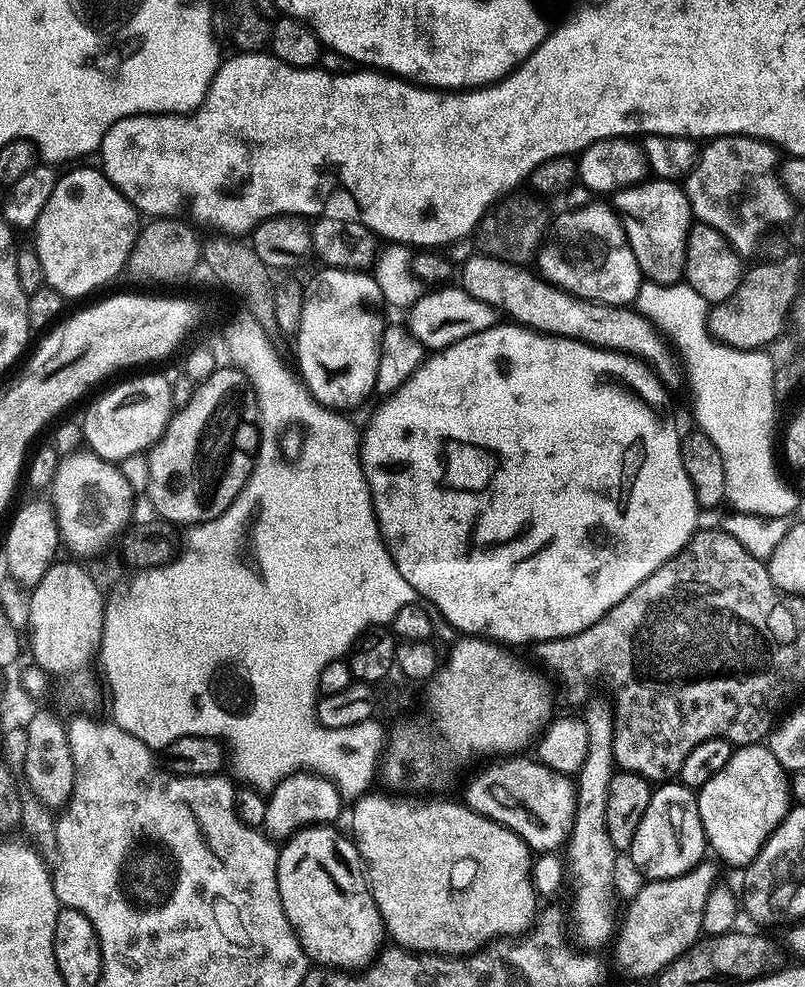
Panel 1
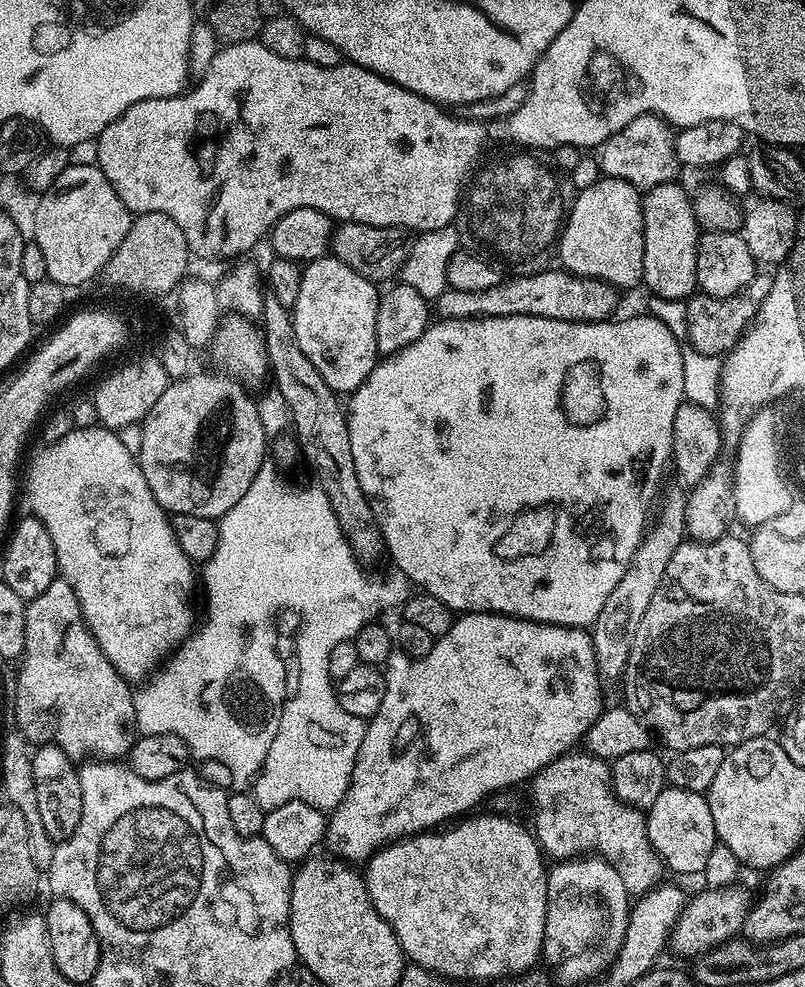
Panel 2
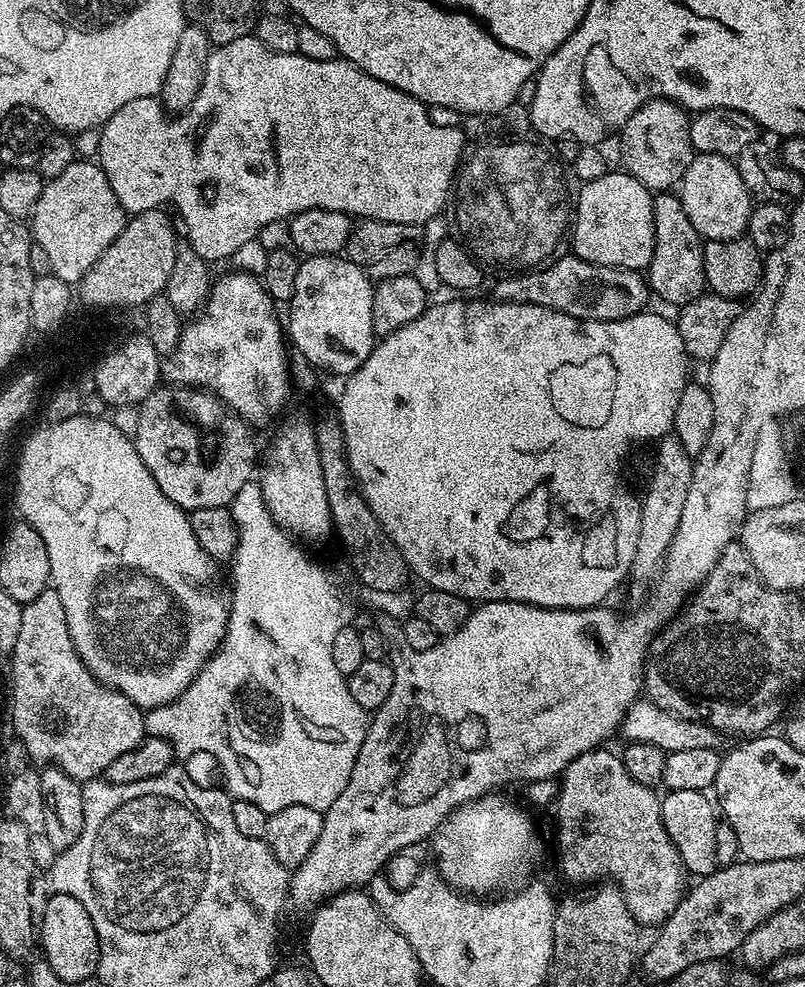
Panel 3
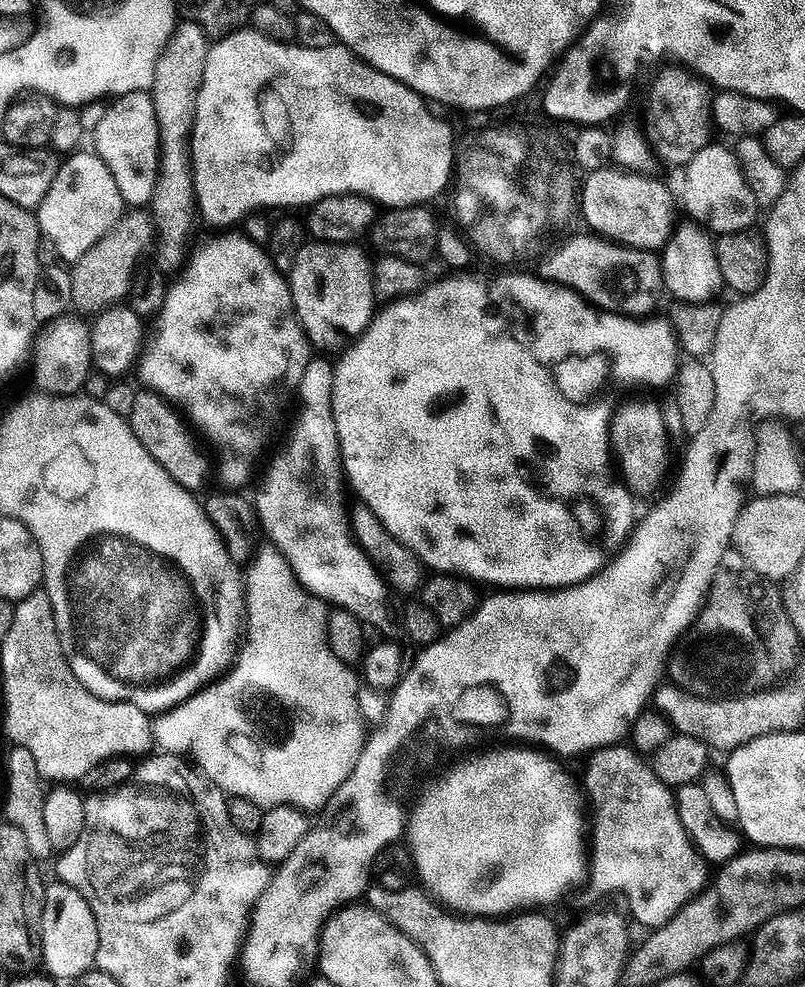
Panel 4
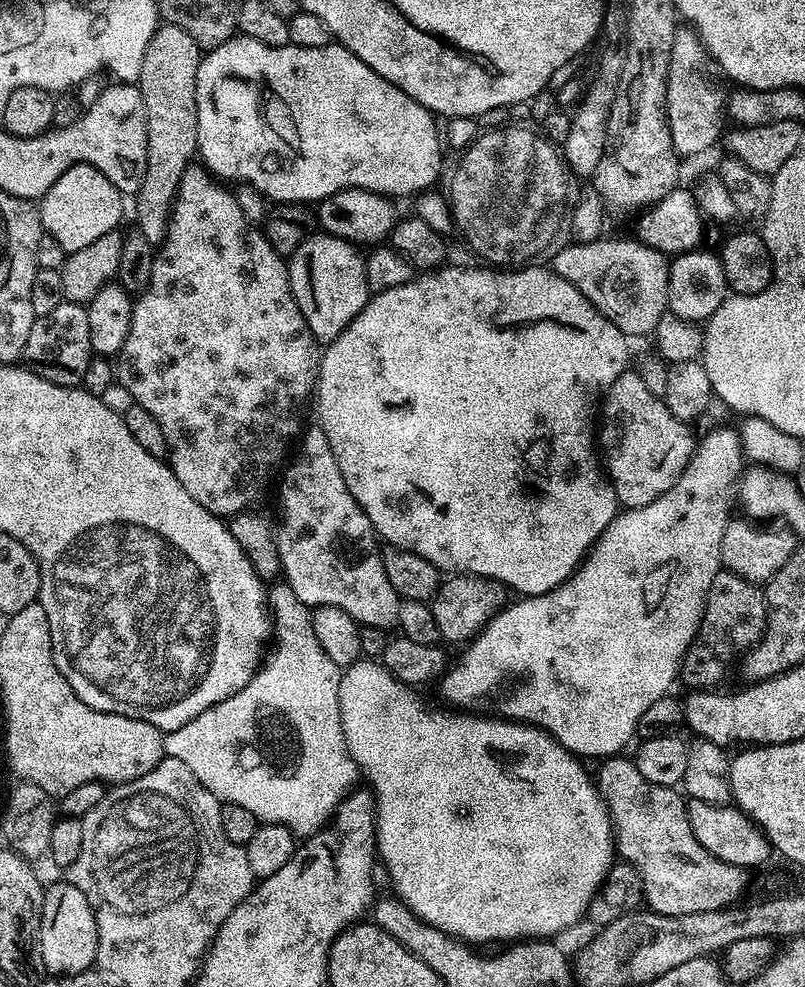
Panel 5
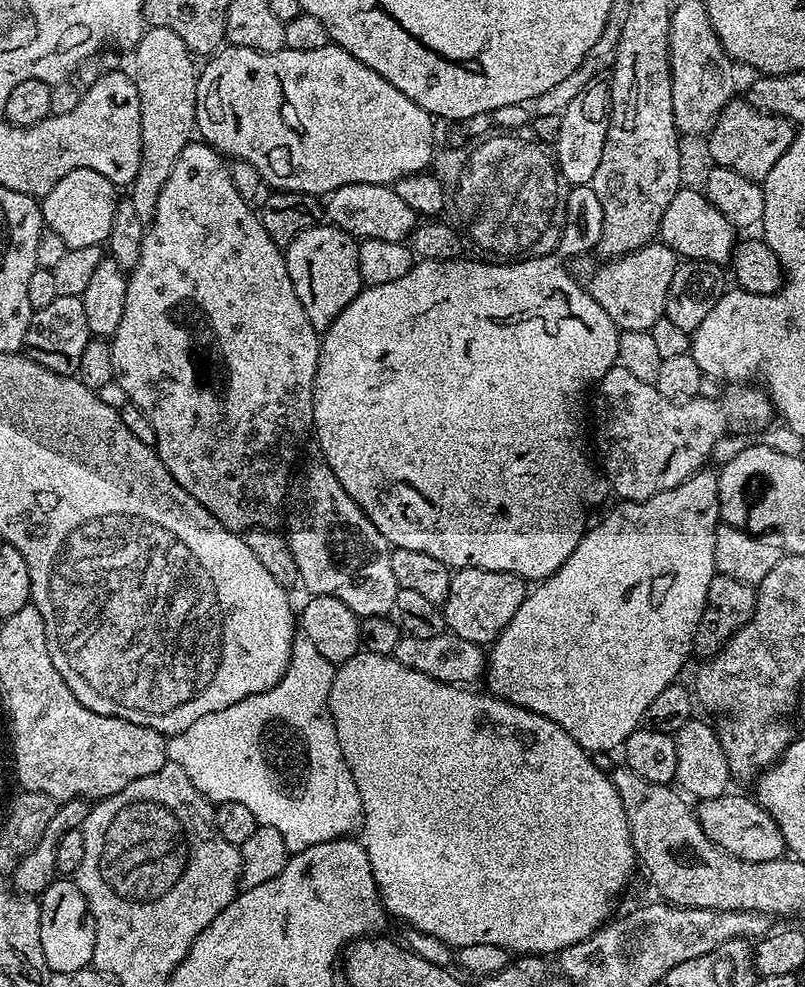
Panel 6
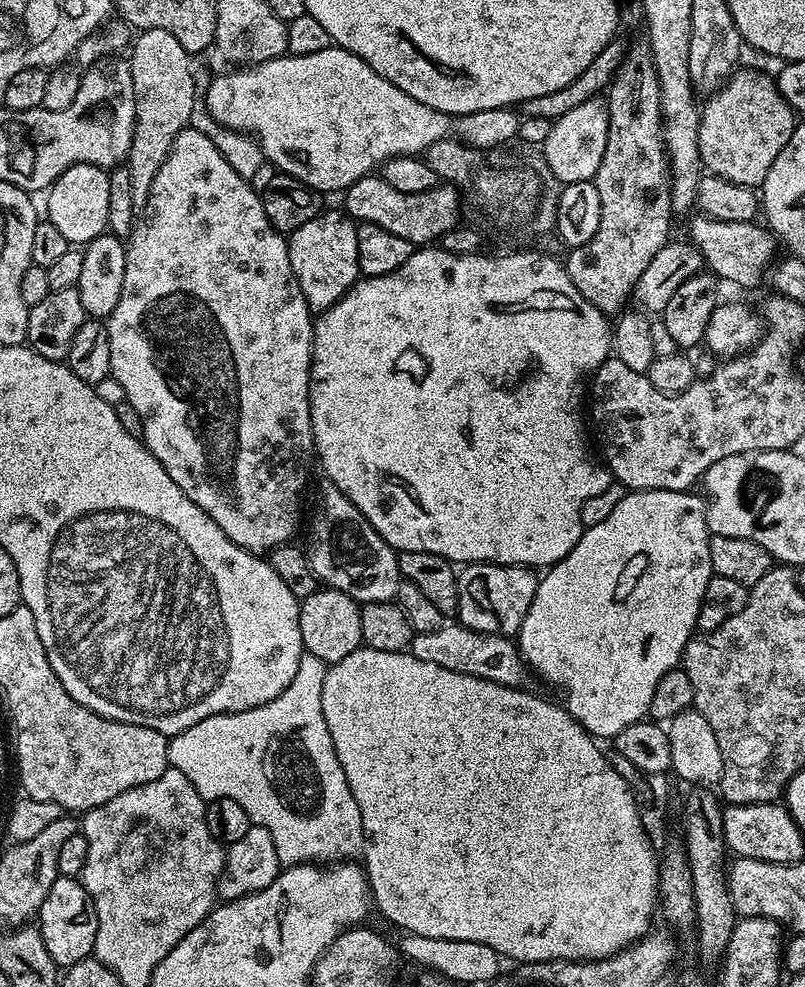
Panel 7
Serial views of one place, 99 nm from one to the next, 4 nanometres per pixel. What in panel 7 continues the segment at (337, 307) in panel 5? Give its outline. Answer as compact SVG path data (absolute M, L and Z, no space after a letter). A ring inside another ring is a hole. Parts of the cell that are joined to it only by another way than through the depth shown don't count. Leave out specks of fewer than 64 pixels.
M321 211L298 226L287 237L292 275L306 298L309 309L323 310L342 299L361 275L358 266L357 225L343 211Z

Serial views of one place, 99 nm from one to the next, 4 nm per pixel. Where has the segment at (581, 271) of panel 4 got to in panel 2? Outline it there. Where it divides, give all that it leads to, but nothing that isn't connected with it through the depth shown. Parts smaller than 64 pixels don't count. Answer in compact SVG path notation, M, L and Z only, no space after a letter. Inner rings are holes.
M545 270L513 275L513 280L501 279L486 290L467 292L457 288L447 290L434 301L437 317L446 320L470 320L474 316L545 316L559 320L607 320L616 308L617 289L589 276L574 276L567 270Z

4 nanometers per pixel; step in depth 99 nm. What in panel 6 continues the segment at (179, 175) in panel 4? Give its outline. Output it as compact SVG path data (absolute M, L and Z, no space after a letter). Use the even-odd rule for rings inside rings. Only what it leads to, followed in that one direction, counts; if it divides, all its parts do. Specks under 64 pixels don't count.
M149 27L140 36L134 46L136 52L136 72L134 79L138 86L138 102L140 103L140 129L142 130L142 158L140 169L130 185L130 198L134 202L134 210L138 210L138 218L147 226L154 218L154 210L158 206L158 194L162 194L162 186L166 186L166 178L170 178L170 170L174 170L174 162L178 162L178 154L193 139L198 128L198 107L196 108L196 64L194 53L188 49L186 42L174 34L174 30Z

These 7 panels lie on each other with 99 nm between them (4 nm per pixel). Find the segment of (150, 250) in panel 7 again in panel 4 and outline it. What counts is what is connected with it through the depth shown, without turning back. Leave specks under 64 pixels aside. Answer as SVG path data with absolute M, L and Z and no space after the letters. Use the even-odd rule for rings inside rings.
M224 230L221 236L213 238L209 244L200 244L196 249L191 249L190 255L184 260L179 269L176 281L167 285L164 294L164 304L154 317L156 329L151 329L150 335L145 339L138 363L134 372L140 375L140 380L145 389L149 392L156 392L163 400L167 400L173 408L179 410L186 417L187 423L193 429L195 427L210 443L216 447L216 460L220 463L220 480L228 490L240 490L240 487L252 476L252 471L256 468L256 463L260 460L260 455L264 452L264 447L272 440L272 435L280 428L280 423L284 420L284 415L288 412L288 407L293 407L300 391L302 374L306 374L306 366L309 360L313 359L314 349L308 342L308 335L300 324L300 319L296 317L296 307L292 301L292 287L288 285L288 277L285 273L276 268L271 255L263 252L254 241L248 236L243 236L236 230Z

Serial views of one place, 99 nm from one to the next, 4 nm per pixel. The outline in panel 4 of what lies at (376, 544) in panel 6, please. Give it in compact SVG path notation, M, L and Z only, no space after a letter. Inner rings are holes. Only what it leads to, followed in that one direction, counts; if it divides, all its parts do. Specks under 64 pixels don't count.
M331 359L328 360L309 360L306 374L302 374L298 393L300 421L293 426L288 445L269 462L268 473L260 484L260 493L254 499L254 511L259 527L264 527L265 534L272 539L269 540L271 547L284 555L292 573L309 594L329 605L353 612L367 627L377 628L384 634L392 624L392 608L388 605L390 589L380 577L380 571L373 566L371 558L360 549L360 544L352 535L350 508L349 505L344 505L344 466L340 462L338 430L334 426L332 413L334 364Z

